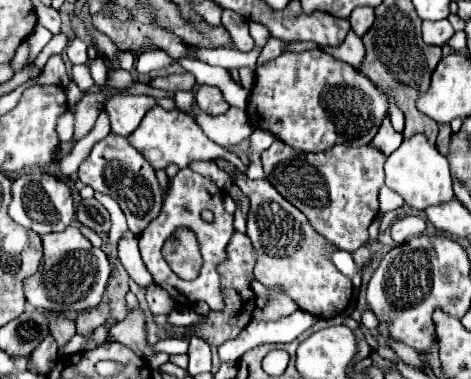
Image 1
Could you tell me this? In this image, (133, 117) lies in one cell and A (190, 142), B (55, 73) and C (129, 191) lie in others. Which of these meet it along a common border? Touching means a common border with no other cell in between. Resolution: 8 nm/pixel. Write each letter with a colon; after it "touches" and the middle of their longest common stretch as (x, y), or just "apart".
A: touches (141, 119)
B: apart
C: touches (118, 134)

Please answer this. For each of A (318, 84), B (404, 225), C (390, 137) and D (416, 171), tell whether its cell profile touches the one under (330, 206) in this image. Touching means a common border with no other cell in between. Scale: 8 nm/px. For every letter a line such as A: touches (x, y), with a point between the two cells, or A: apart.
A: touches (320, 151)
B: apart
C: touches (379, 149)
D: touches (384, 170)

